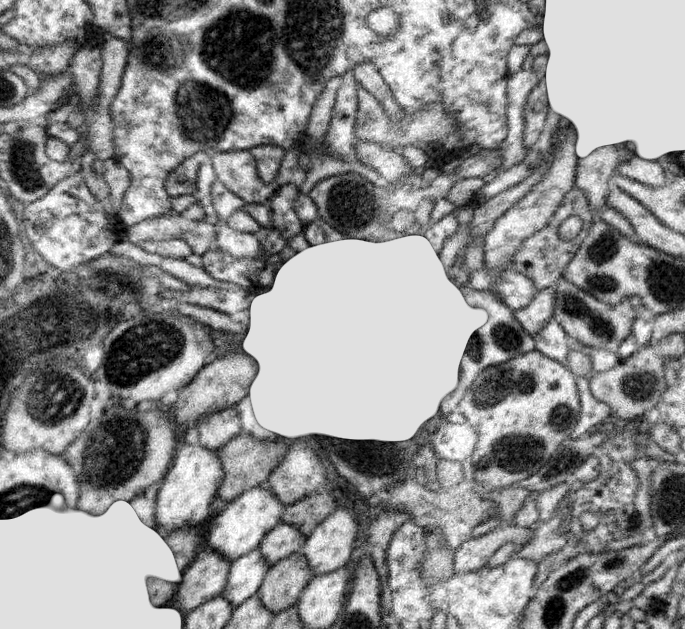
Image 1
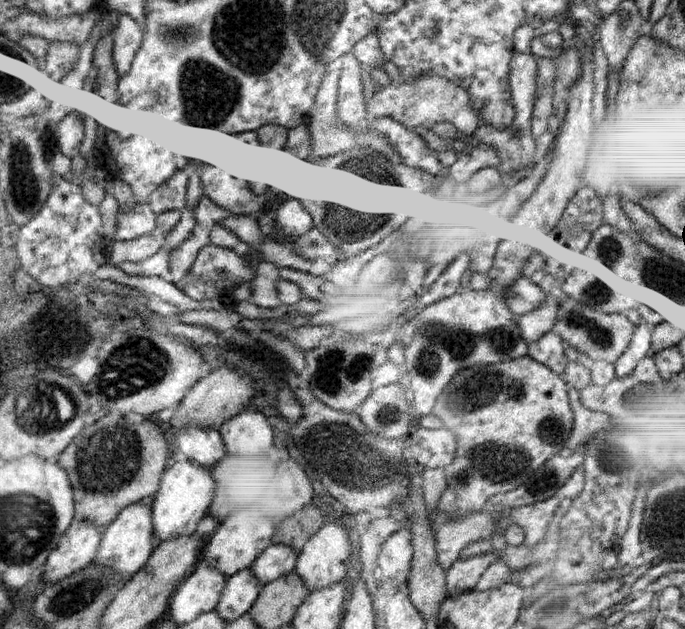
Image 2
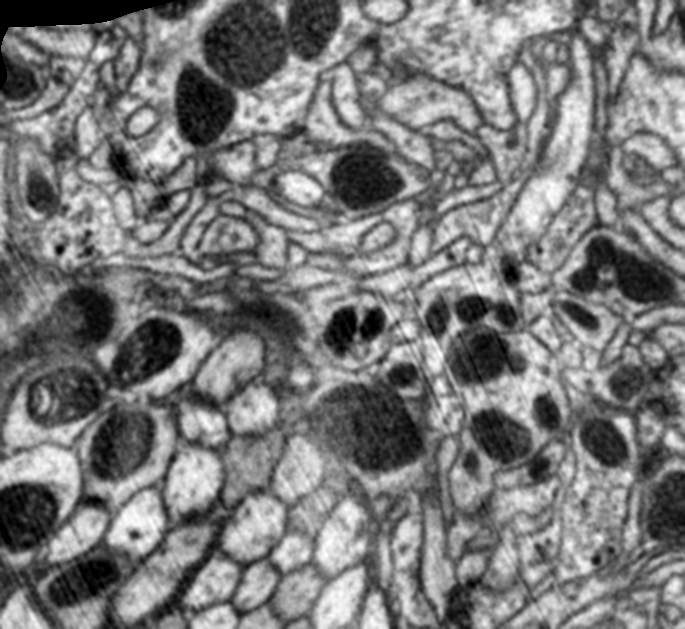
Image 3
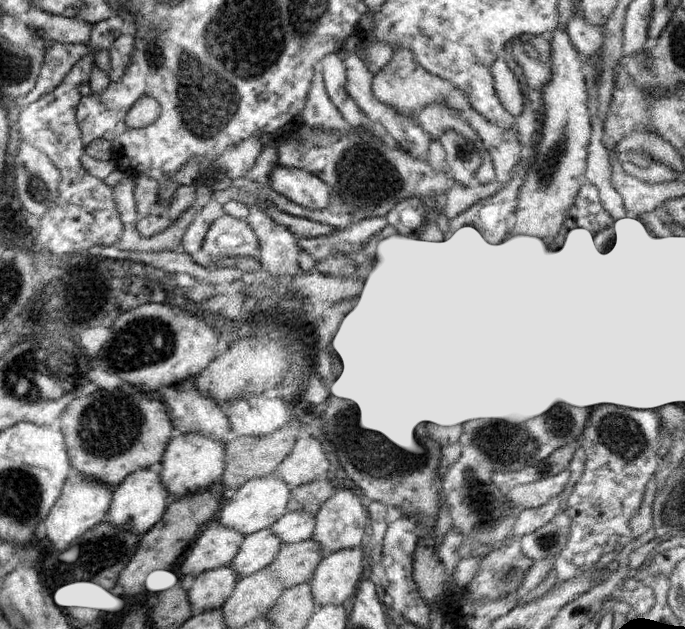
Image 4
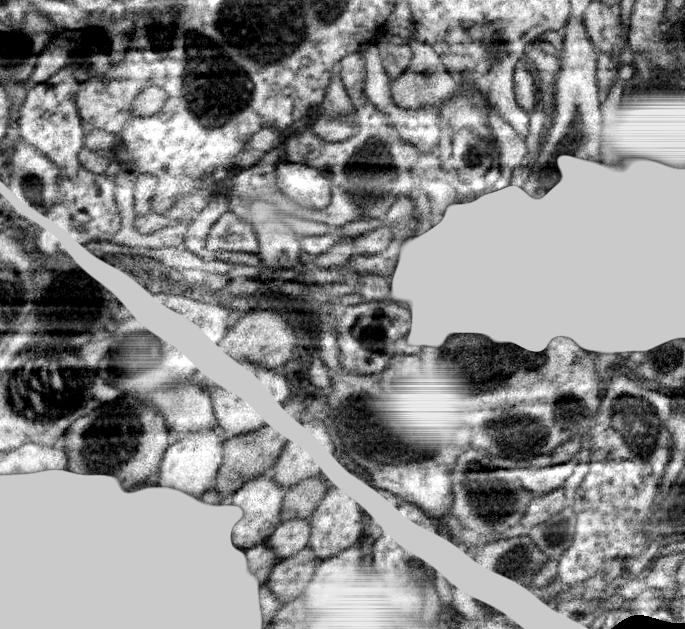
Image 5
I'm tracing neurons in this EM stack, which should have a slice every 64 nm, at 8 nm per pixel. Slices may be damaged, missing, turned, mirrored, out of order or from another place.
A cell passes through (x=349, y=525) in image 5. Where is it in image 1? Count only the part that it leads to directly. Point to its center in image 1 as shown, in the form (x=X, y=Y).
(x=330, y=547)

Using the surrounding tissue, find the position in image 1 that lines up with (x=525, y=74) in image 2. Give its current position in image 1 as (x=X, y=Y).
(x=519, y=94)

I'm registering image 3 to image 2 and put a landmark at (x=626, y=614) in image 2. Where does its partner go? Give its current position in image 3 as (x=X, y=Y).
(x=630, y=602)

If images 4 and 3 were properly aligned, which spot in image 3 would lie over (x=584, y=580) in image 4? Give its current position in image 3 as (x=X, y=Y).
(x=578, y=595)

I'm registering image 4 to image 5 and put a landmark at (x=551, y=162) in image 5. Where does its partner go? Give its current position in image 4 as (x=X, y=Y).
(x=543, y=164)

